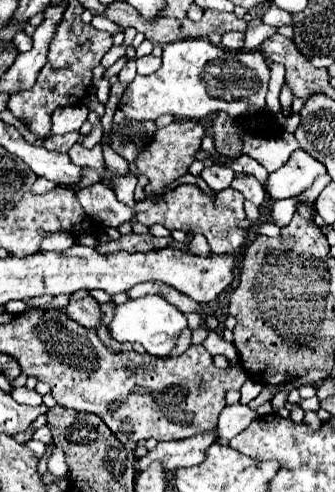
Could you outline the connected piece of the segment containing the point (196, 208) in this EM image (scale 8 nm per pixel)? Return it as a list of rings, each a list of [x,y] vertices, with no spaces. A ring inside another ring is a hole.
[[[179,185],[177,189],[165,193],[157,205],[153,205],[149,211],[137,213],[135,221],[151,227],[155,223],[165,225],[169,231],[173,229],[181,229],[185,233],[201,233],[207,237],[211,251],[215,255],[227,255],[227,253],[235,253],[235,249],[239,249],[245,241],[249,231],[241,229],[241,221],[245,219],[245,211],[243,211],[243,195],[235,189],[223,189],[215,195],[205,193],[201,187],[197,185]]]

